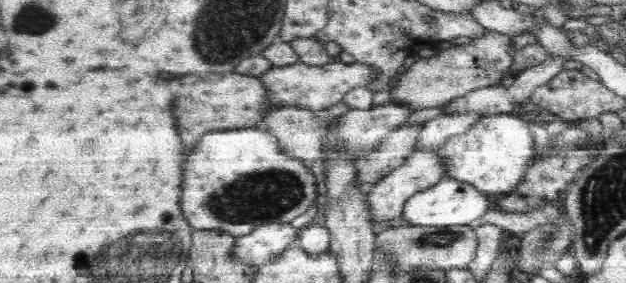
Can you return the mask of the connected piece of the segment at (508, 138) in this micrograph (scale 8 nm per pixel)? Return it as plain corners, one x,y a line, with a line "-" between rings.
514,114
482,115
474,123
470,123
468,129
464,129
460,135
450,135
440,147
436,147
434,154
438,156
444,177
462,183
470,184
474,189
483,193
500,193
514,189
514,185
522,179
526,171
526,161
530,159
532,152
532,132
533,128
529,122
521,120

